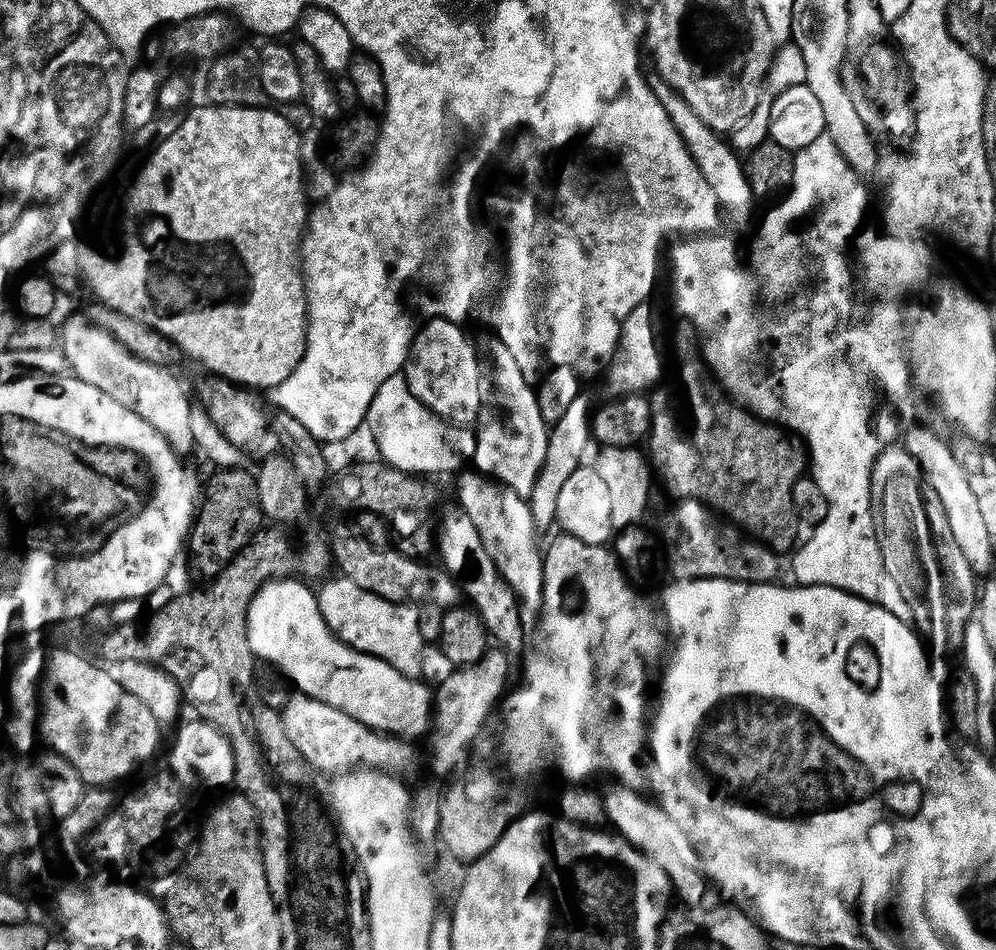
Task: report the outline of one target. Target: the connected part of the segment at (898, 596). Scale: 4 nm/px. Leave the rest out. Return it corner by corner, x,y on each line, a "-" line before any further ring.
826,494
826,502
828,509
826,510
826,518
822,518
822,522
818,522
809,532
808,537
804,540
804,545
797,550
792,556
792,576
797,585
800,586
830,586
837,588
843,592
849,592
855,596
861,596
863,600
869,600
871,604
876,604
879,608
887,608
900,620
908,622
913,619
912,607
910,602
906,602
906,598
902,598
902,590
898,590
898,582
894,582
894,578
890,578
890,570
886,570
886,562
882,560
882,550
878,546
878,538
876,537
876,513
874,511
873,494

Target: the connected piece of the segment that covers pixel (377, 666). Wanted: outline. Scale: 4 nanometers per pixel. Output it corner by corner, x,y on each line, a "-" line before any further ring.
277,578
256,592
248,607
248,641
258,645
259,659
279,668
299,691
358,718
368,728
401,738
425,735
430,728
430,688
419,684
419,679
402,675
390,662
341,642
322,618
317,593
307,586
300,578

